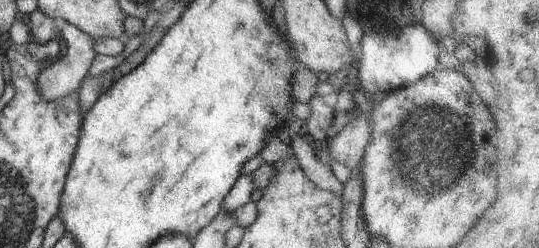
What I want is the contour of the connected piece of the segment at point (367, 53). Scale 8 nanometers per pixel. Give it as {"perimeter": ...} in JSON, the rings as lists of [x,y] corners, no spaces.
{"perimeter":[[[418,20],[407,24],[399,34],[364,34],[358,46],[359,84],[372,101],[380,99],[390,91],[409,86],[425,75],[432,73],[439,64],[442,48],[431,30],[427,30]]]}

